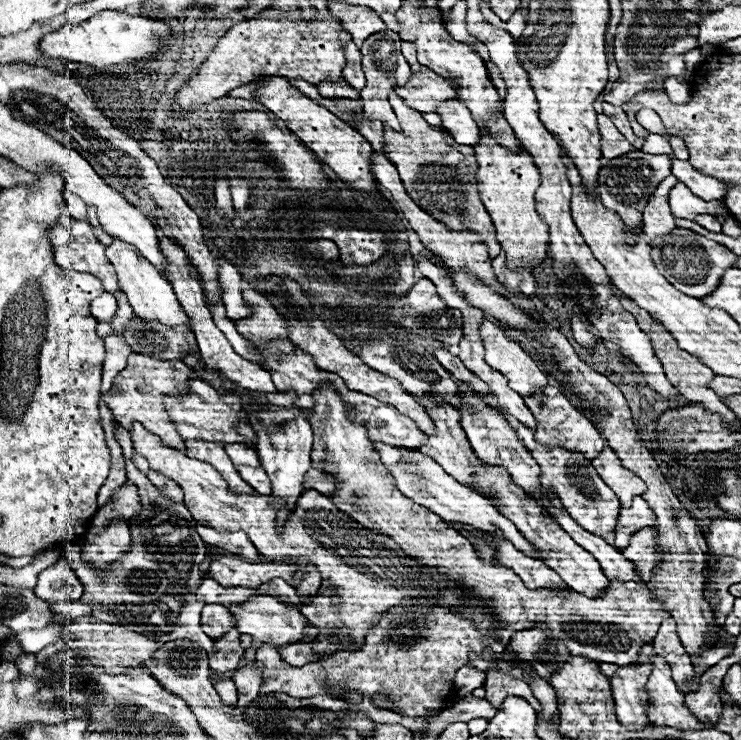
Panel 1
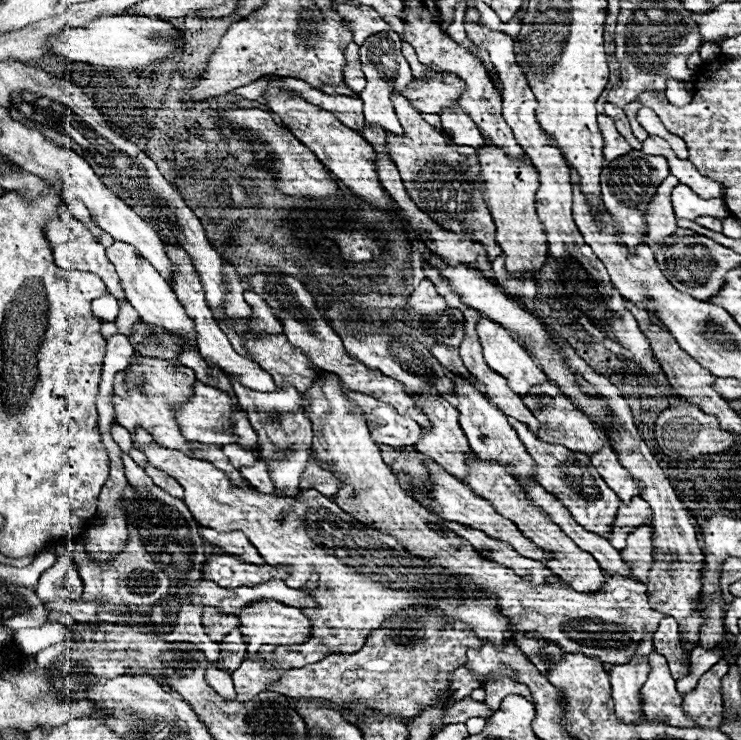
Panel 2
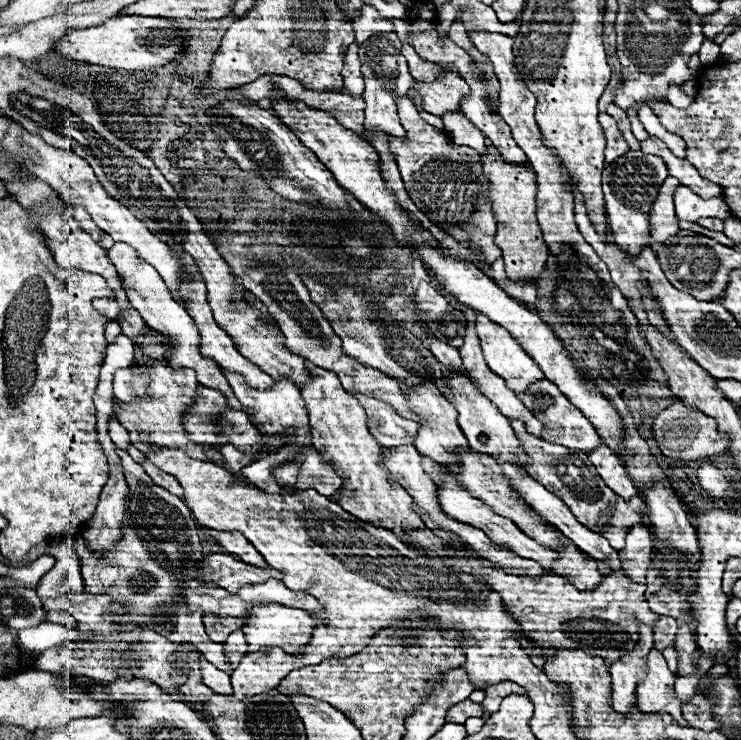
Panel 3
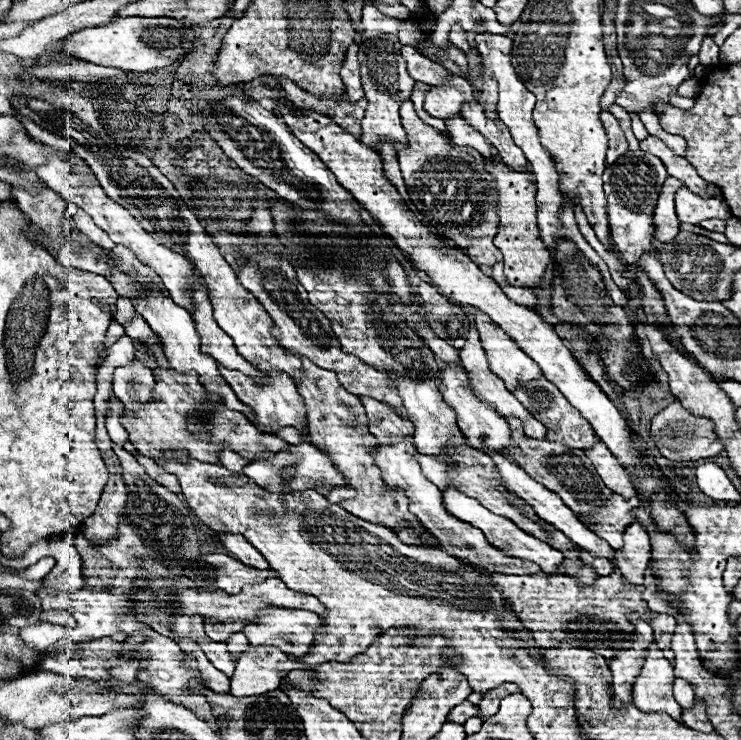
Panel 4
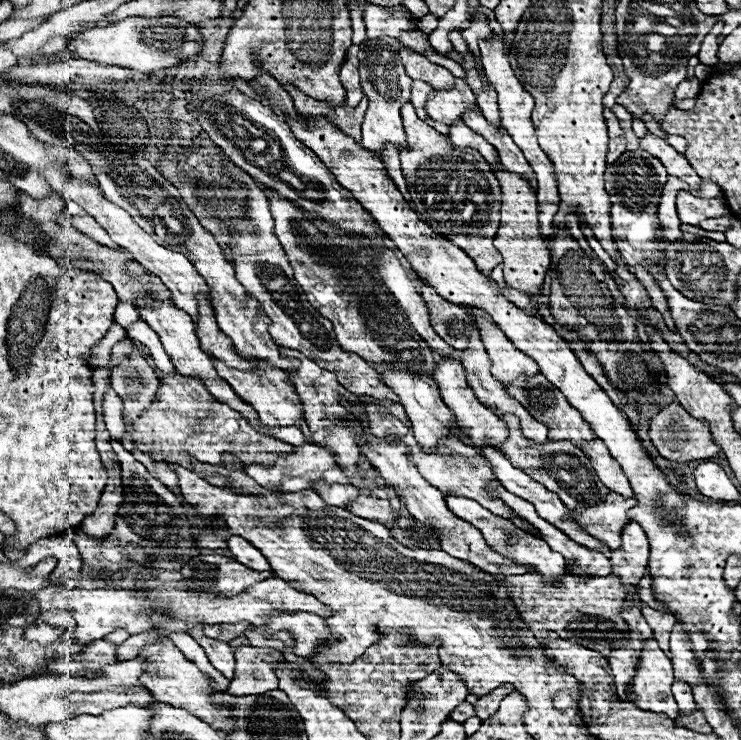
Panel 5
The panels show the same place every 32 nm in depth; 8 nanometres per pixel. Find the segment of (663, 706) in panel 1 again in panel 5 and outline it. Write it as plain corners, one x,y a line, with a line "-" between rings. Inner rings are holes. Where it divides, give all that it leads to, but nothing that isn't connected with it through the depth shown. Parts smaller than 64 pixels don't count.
654,638
644,640
644,648
632,684
636,692
636,706
640,710
668,714
670,718
680,716
670,690
670,686
674,684
672,664
658,648
658,642

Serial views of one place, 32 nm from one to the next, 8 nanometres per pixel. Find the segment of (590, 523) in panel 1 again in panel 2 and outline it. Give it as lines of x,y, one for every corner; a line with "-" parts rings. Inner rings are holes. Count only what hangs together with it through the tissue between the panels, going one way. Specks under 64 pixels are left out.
514,420
512,428
518,432
518,438
522,440
526,452
534,458
534,478
538,480
538,484
542,484
548,492
554,492
554,496
558,496
558,500
562,500
562,504
566,504
566,508
570,510
570,514
578,520
578,524
582,524
586,530
596,532
600,536
608,536
610,528
612,528
612,518
614,518
614,510
618,510
618,496
606,486
606,482
598,476
596,468
590,464
590,458
582,452
572,452
564,446
558,444
546,444
542,440
538,440
528,428
526,424

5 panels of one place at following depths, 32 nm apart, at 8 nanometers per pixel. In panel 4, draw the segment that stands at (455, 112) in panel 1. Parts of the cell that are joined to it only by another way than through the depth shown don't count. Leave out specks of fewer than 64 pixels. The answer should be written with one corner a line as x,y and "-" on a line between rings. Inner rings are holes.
456,116
454,120
448,120
446,126
448,126
448,136
450,136
452,144
470,146
470,148
478,150
486,160
494,160
494,154
490,152
492,146
486,142
486,138
480,132
474,132
474,128
470,128
466,124
466,120

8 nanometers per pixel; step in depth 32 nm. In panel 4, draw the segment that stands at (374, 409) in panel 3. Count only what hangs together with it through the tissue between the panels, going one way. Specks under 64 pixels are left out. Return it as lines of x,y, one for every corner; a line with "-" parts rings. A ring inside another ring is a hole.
364,396
360,400
368,414
370,434
374,434
380,444
394,444
394,442
398,444
404,440
404,436
414,434
412,422
396,416
388,404
372,400
372,398
364,398

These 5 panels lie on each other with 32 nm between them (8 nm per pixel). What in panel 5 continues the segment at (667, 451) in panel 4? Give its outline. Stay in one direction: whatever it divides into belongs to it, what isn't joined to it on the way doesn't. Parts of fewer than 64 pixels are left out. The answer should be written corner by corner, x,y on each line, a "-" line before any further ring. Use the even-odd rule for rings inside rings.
672,402
670,406
660,410
650,420
650,438
656,446
656,450
662,454
662,458
672,460
672,462
692,462
692,460
714,458
720,454
720,448
714,444
706,422
692,418
678,402

